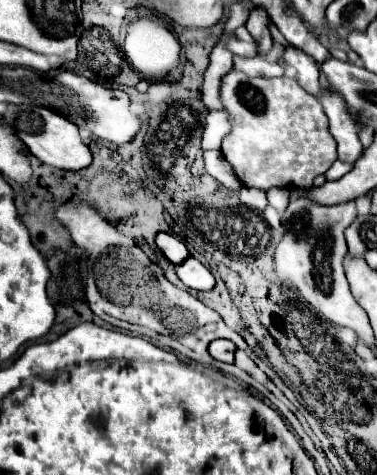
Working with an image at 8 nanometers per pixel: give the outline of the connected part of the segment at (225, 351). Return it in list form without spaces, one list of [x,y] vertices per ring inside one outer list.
[[[216,339],[210,343],[210,355],[216,361],[234,363],[234,351],[236,351],[236,345],[232,345],[228,339]]]

